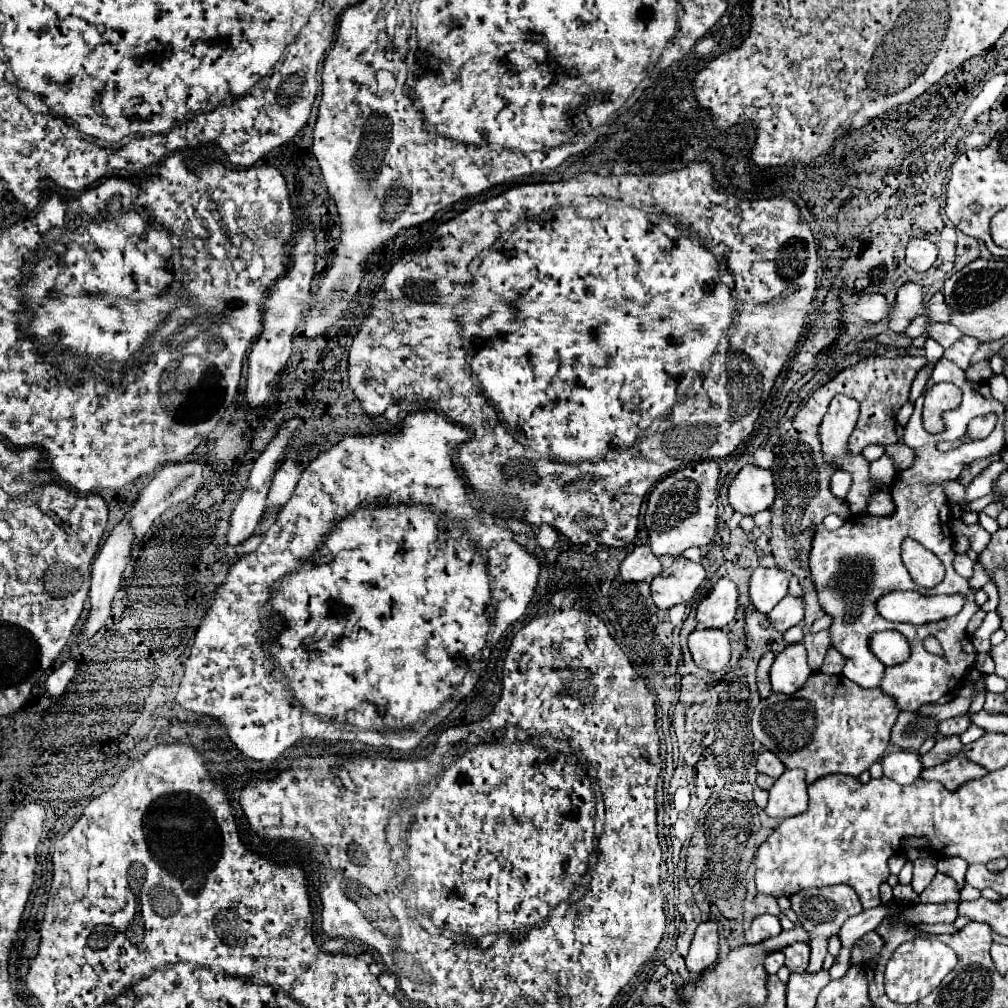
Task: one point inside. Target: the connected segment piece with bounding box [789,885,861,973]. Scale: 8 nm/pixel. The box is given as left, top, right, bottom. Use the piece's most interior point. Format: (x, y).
(822, 911)

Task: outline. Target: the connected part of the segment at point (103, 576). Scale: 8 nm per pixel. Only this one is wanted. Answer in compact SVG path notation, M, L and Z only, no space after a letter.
M129 513L123 517L123 521L119 525L115 525L109 533L109 537L105 539L97 559L93 561L93 571L91 571L91 591L89 591L89 603L91 603L91 609L89 609L89 617L83 625L83 639L89 639L93 637L107 621L107 617L111 615L111 601L119 589L119 583L121 583L121 573L127 565L127 559L131 555L131 547L133 547L133 527L129 527Z

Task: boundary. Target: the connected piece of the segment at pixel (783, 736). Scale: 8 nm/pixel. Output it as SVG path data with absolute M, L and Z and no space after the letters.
M811 673L809 681L803 689L799 689L793 695L779 695L773 693L767 699L761 699L757 709L751 717L751 731L757 741L761 741L771 753L779 757L779 761L787 769L803 769L805 781L813 783L819 777L841 773L859 777L863 771L867 771L875 761L879 761L889 745L889 733L891 727L897 721L897 707L893 705L891 697L885 697L881 689L863 689L857 683L849 681L843 675L823 675L823 673Z

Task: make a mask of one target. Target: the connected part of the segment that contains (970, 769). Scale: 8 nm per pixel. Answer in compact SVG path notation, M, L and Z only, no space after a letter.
M961 753L961 755L953 757L953 761L941 763L937 767L933 767L933 769L923 769L919 779L939 781L947 791L957 791L961 785L985 777L985 773L987 771L981 765L969 761L965 757L965 753Z

